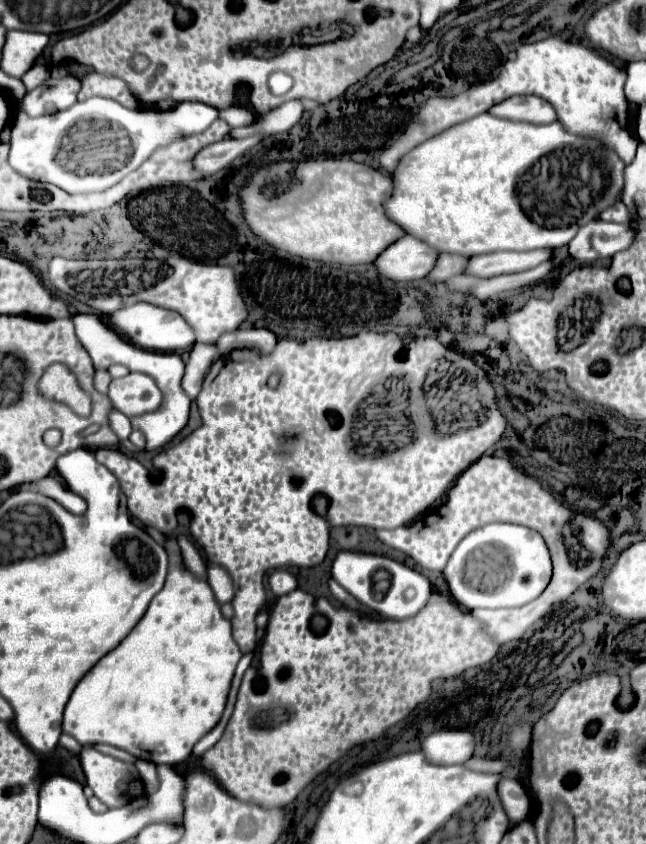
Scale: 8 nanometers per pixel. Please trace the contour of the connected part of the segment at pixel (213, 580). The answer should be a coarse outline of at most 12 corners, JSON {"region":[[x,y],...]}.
{"region":[[208,564],[208,584],[220,604],[234,594],[232,580]]}

